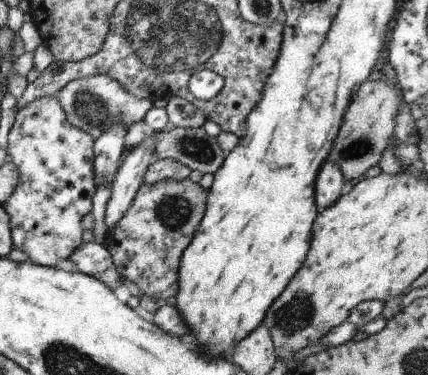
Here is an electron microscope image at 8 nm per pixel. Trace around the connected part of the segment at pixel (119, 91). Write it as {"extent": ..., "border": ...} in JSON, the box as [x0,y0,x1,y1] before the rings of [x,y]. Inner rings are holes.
{"extent":[57,74,153,140],"border":[[[104,74],[69,81],[57,96],[68,115],[68,121],[74,127],[88,132],[95,140],[102,136],[104,130],[111,129],[117,123],[122,123],[129,130],[132,125],[143,121],[153,107],[151,98],[137,98],[117,79]]]}

